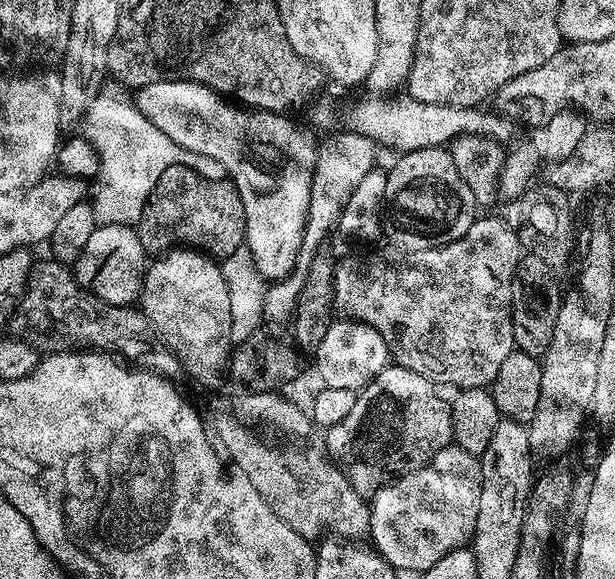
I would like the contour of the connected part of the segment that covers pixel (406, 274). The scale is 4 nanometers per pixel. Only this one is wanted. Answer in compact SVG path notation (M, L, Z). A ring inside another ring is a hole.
M486 216L475 219L471 226L460 238L456 238L447 244L438 244L435 248L408 248L393 246L386 248L383 252L366 252L363 256L346 256L339 259L334 265L334 306L343 317L359 320L361 324L372 326L384 338L386 349L390 352L393 363L408 370L416 370L427 376L429 380L442 384L455 384L455 389L468 387L482 387L493 385L496 374L500 372L500 362L512 351L515 351L514 343L514 272L518 268L518 261L524 255L524 244L521 244L519 233L513 223L501 220L498 216ZM418 324L426 328L426 336L418 336Z

